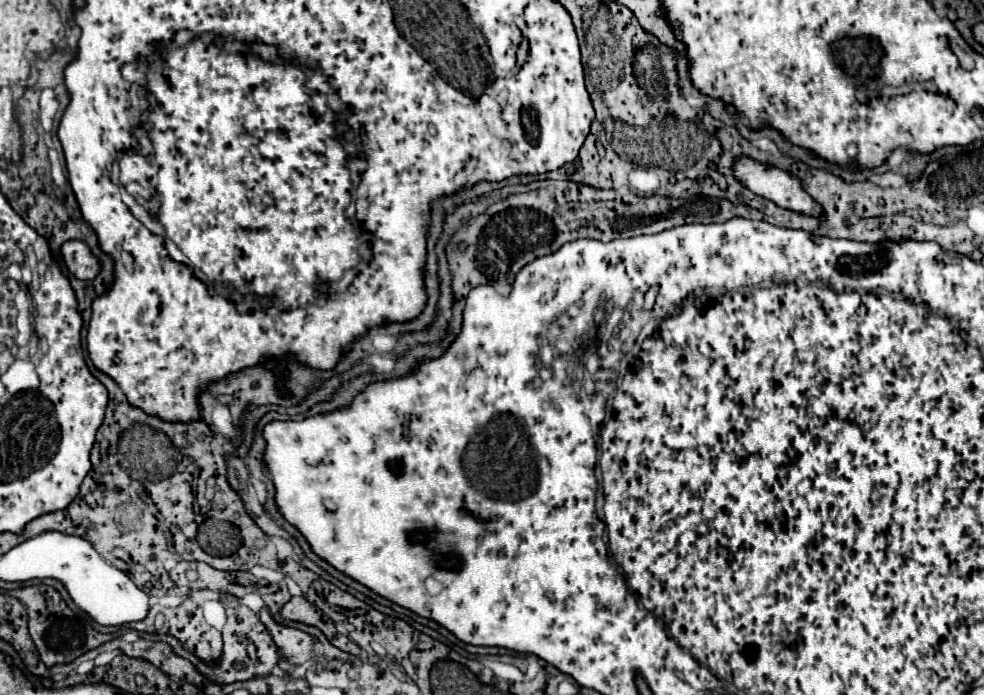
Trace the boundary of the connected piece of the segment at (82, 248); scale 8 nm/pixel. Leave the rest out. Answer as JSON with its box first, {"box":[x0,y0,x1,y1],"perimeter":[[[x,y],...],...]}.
{"box":[60,241,100,279],"perimeter":[[[66,241],[60,247],[60,257],[64,259],[68,271],[78,279],[94,279],[100,271],[100,263],[82,241]]]}

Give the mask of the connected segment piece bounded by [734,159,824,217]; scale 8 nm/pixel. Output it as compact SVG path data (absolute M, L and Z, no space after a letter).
M740 159L734 167L734 175L750 191L774 201L778 207L784 207L808 217L824 215L822 207L802 189L800 181L782 169L776 169L776 167L768 169L758 161Z

